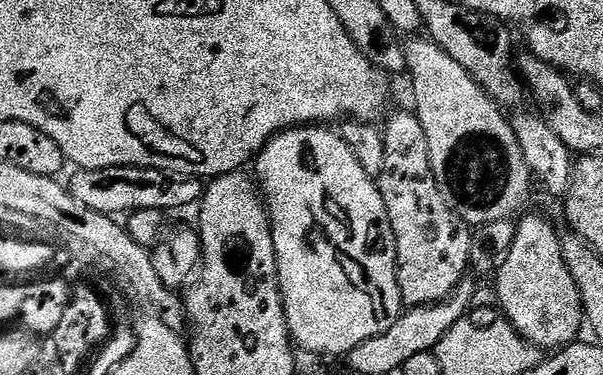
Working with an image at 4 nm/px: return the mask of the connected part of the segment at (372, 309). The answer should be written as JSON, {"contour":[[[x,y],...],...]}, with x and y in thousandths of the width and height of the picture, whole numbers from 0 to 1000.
{"contour":[[[498,333],[479,339],[474,349],[464,349],[451,371],[443,373],[434,403],[426,416],[421,437],[421,464],[426,469],[428,496],[433,501],[434,528],[439,533],[443,568],[449,579],[449,629],[453,632],[453,664],[459,685],[459,717],[463,720],[463,768],[469,784],[469,821],[476,837],[476,872],[483,880],[483,901],[496,915],[509,936],[522,947],[562,947],[572,952],[587,925],[599,920],[599,909],[612,909],[612,899],[625,899],[625,888],[638,888],[658,859],[662,843],[672,827],[672,811],[665,792],[665,771],[658,749],[658,653],[652,600],[645,589],[645,568],[638,557],[638,536],[629,512],[629,491],[585,419],[585,397],[572,387],[572,376],[561,355],[542,333]]]}

